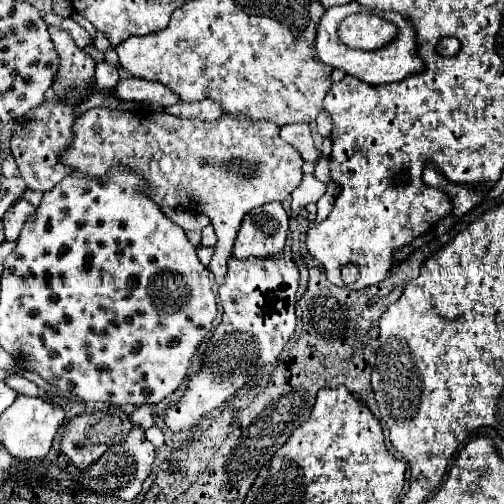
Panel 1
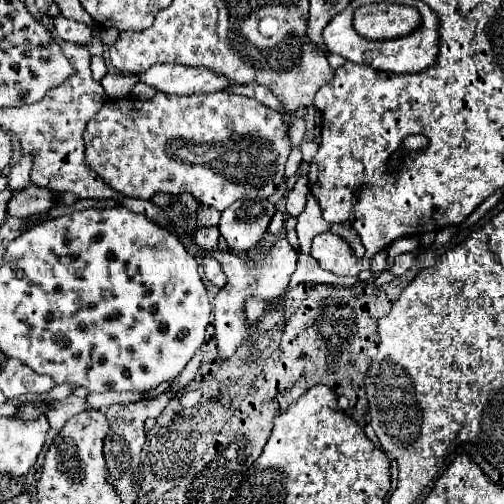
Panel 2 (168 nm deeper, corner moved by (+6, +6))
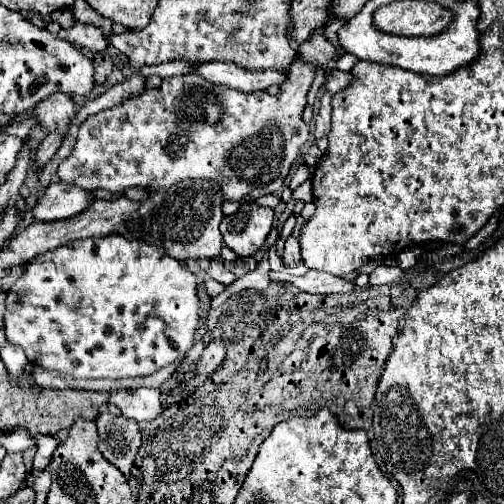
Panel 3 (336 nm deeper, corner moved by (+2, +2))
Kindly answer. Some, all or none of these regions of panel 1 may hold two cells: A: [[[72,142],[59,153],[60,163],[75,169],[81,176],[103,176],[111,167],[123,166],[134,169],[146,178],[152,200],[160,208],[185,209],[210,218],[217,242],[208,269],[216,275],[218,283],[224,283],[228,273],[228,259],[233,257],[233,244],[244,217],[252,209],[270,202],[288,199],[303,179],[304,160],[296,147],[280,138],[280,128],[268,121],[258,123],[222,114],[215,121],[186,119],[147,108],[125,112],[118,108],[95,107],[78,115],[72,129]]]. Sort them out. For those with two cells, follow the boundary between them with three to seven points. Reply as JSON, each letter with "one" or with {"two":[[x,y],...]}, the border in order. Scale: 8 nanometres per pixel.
{"A":"one"}

